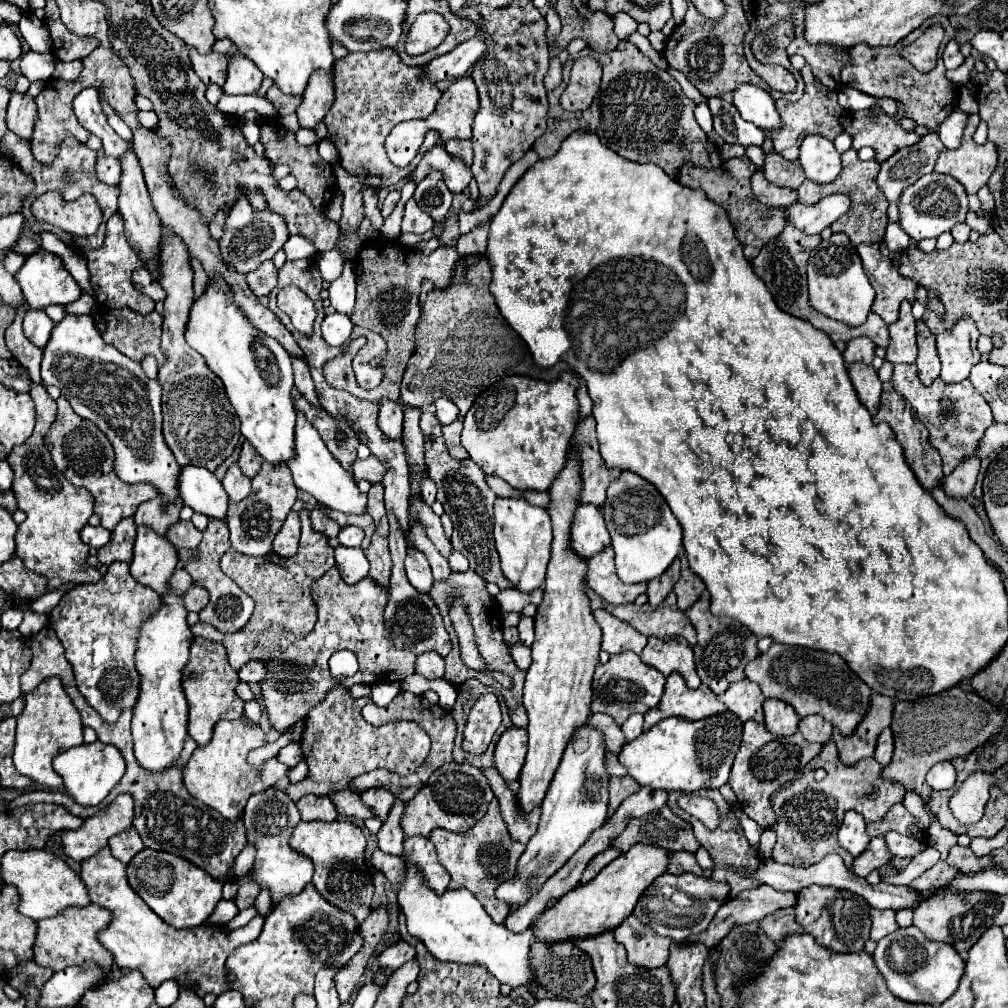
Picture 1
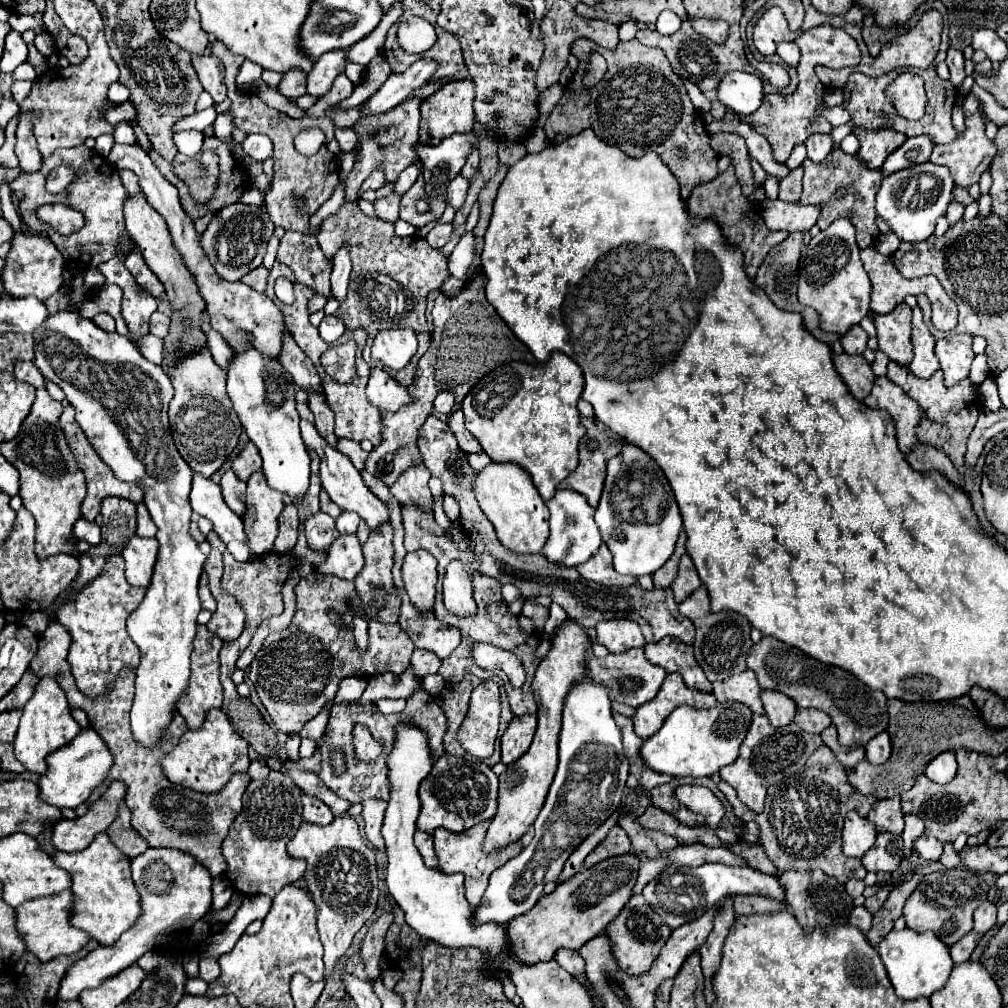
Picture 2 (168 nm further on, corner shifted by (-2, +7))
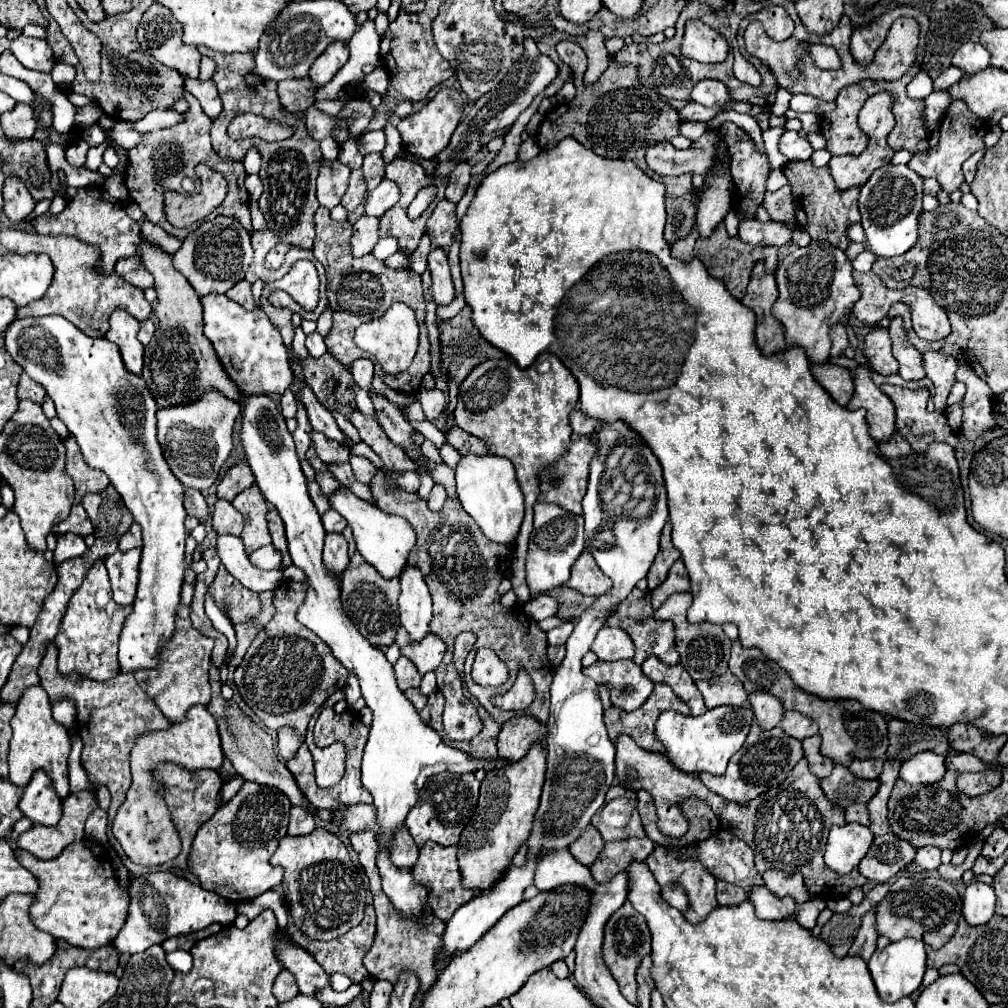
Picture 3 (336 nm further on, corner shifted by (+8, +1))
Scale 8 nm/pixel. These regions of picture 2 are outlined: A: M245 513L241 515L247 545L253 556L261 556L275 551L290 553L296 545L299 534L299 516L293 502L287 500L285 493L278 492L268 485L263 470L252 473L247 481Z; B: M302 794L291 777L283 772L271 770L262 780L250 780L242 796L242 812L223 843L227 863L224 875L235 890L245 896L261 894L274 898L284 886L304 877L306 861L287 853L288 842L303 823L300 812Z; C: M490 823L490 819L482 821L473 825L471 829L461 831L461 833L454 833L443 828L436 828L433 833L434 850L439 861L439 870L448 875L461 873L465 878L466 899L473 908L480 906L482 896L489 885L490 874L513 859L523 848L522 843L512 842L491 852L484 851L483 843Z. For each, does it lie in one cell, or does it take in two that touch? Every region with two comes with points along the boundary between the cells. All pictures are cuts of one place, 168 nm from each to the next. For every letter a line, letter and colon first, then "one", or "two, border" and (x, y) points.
A: two, border (286, 499), (278, 516), (278, 529), (273, 541), (273, 549)
B: one
C: one

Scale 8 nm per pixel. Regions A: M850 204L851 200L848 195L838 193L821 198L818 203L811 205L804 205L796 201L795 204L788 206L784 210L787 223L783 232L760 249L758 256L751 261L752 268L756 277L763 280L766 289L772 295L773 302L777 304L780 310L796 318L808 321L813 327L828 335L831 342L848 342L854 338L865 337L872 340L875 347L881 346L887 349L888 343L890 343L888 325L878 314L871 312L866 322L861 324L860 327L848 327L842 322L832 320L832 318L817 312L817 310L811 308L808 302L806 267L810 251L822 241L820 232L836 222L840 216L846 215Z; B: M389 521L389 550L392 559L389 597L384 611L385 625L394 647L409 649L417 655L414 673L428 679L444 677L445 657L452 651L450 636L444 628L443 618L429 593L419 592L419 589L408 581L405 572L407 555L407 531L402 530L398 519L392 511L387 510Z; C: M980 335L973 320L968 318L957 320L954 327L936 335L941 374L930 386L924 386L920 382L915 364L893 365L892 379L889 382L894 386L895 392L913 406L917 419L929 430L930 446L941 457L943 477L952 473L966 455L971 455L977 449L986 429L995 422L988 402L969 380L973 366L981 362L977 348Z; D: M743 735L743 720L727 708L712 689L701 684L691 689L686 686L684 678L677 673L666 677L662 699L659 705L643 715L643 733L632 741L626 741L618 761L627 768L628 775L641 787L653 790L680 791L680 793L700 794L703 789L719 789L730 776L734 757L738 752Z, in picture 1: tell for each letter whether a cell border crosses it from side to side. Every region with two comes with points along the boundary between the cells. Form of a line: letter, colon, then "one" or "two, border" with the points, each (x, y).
A: two, border (787, 223), (790, 222), (799, 231), (819, 235)
B: two, border (417, 655), (433, 650), (444, 657)
C: two, border (938, 377), (947, 383), (956, 383), (966, 378), (968, 379)
D: two, border (726, 711), (694, 720), (669, 716), (643, 732)

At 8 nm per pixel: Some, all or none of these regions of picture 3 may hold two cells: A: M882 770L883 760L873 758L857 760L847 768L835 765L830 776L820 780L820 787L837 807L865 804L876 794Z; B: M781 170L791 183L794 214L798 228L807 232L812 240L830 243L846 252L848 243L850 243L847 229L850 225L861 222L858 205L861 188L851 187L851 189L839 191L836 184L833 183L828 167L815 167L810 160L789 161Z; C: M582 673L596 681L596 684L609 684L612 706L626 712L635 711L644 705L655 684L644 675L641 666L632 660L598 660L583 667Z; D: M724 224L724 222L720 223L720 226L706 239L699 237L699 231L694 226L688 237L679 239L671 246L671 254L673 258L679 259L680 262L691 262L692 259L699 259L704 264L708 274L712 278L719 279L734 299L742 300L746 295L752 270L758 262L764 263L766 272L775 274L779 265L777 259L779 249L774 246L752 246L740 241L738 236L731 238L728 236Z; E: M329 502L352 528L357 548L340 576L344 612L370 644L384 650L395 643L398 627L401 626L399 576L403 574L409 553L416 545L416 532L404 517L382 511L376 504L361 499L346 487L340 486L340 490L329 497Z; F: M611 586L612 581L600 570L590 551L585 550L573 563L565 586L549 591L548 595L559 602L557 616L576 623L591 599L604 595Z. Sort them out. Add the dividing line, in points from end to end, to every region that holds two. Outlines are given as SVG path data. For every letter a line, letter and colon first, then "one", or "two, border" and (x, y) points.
A: two, border (847, 767), (857, 777), (877, 780)
B: one
C: one
D: one
E: two, border (356, 552), (385, 579), (398, 578)
F: two, border (564, 586), (577, 590), (590, 599)

